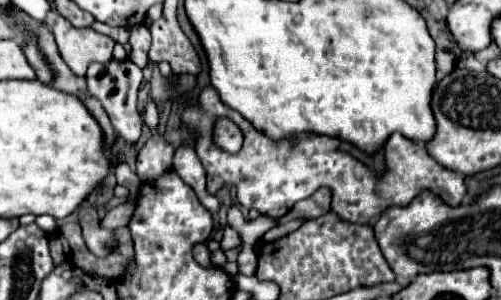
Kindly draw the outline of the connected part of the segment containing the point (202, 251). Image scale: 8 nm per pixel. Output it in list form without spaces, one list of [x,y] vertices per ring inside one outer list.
[[[199,243],[193,246],[193,256],[197,260],[197,264],[203,264],[205,268],[211,268],[211,260],[209,260],[209,250],[206,243]]]

